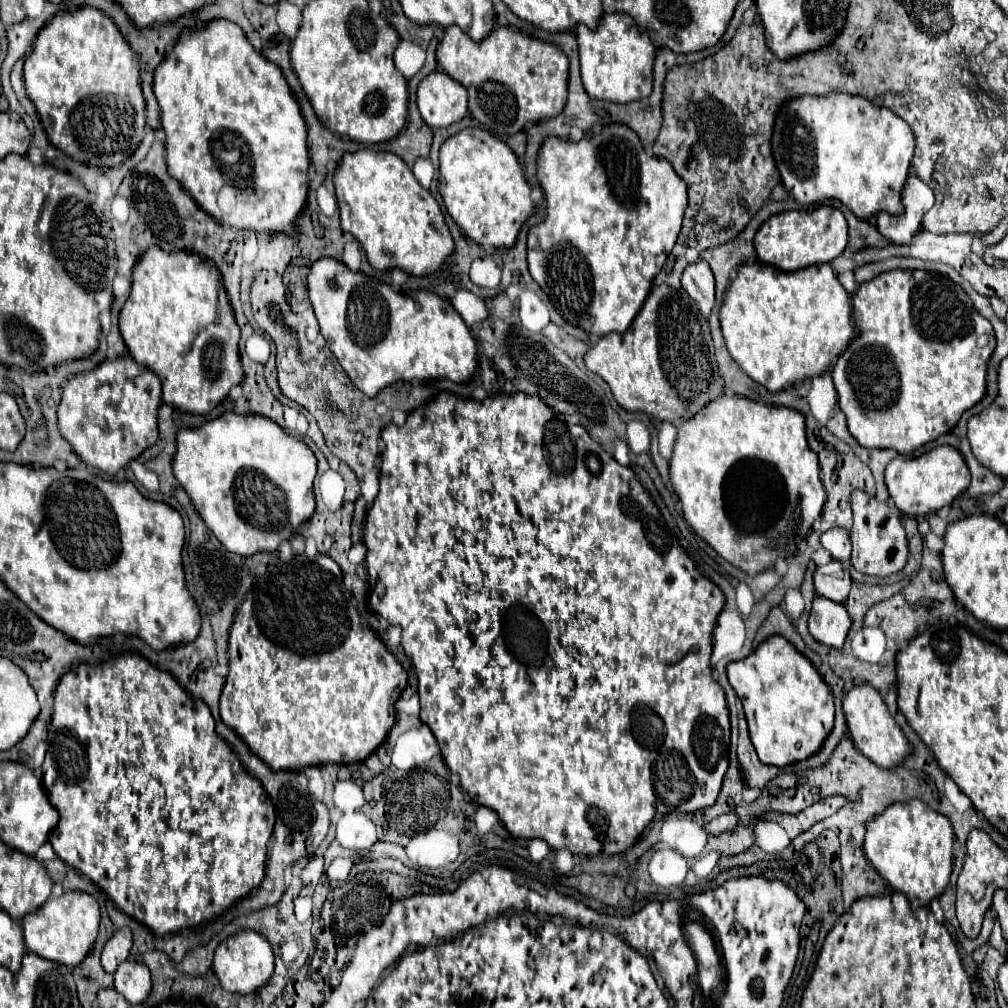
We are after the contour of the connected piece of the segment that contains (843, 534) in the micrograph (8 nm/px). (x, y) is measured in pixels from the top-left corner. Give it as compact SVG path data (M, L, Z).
M832 527L830 531L822 533L820 537L822 547L838 561L848 563L850 553L852 553L852 543L850 543L850 531L844 527Z

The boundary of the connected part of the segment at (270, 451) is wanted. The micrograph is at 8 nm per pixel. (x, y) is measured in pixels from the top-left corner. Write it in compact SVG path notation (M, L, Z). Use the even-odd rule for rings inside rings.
M224 413L202 427L188 427L178 431L176 453L172 459L174 477L192 499L196 511L202 515L206 527L232 553L248 557L258 551L276 551L278 545L296 533L304 519L314 513L312 481L316 477L316 457L312 449L284 433L280 425L262 415Z

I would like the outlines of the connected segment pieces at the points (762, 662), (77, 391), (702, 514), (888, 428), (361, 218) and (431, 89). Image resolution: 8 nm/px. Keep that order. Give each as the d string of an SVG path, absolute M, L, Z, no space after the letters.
M770 635L746 659L728 665L728 681L742 701L750 739L762 763L786 767L814 755L834 727L834 697L814 665L780 635Z
M116 357L112 361L106 359L92 371L68 377L68 383L62 387L62 399L58 405L60 433L84 463L102 469L110 475L116 475L130 459L136 459L144 449L156 443L158 439L156 415L160 403L162 403L162 385L158 375L140 367L132 357Z
M720 395L718 399L710 401L702 411L698 411L694 417L680 423L678 437L676 437L676 443L674 443L674 451L672 451L672 457L670 457L670 481L672 481L674 491L680 497L680 503L684 507L684 519L688 521L688 525L718 555L722 555L726 561L730 561L734 567L742 569L748 575L756 575L764 569L770 569L776 563L776 559L780 559L780 557L792 557L792 553L796 553L798 541L806 539L806 535L812 529L814 519L820 515L824 501L826 501L824 485L822 485L820 471L818 471L818 455L814 455L814 451L810 451L810 447L806 443L806 419L802 419L802 413L792 411L788 407L774 407L774 405L758 403L754 399L742 399L740 395Z
M920 269L886 271L856 289L852 297L852 317L858 335L838 357L832 379L848 431L860 445L910 453L948 433L962 413L984 397L986 363L996 347L996 339L990 323L978 315L958 283L940 273Z
M386 151L346 153L332 177L342 229L352 233L374 269L400 267L410 275L436 271L454 251L454 241L436 199L424 189L400 157Z
M438 69L420 83L418 109L432 129L448 127L466 115L468 93L456 79L446 77L444 71Z

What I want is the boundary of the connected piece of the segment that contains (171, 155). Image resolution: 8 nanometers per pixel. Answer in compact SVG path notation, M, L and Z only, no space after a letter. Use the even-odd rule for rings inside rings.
M212 19L200 29L184 29L172 49L170 55L160 63L160 67L154 71L154 95L160 105L160 123L166 133L166 163L168 163L168 173L182 183L182 187L192 195L192 199L214 219L218 219L224 225L238 227L238 229L252 229L252 231L266 231L266 233L290 233L294 231L294 221L298 219L304 203L306 203L306 183L308 183L308 167L310 167L310 157L308 157L308 147L306 147L306 137L308 129L306 123L300 115L300 107L282 75L278 71L278 65L270 63L262 53L258 53L246 39L244 31L228 21L228 19ZM226 173L248 173L246 179L242 181L232 181L230 175Z

